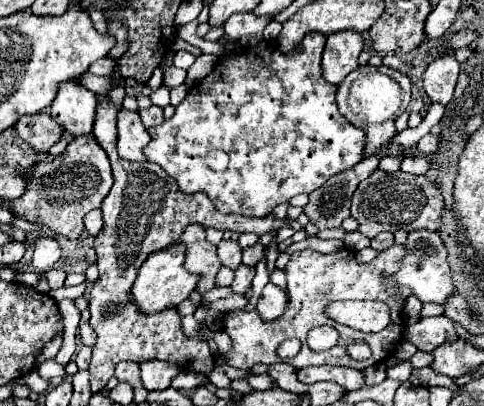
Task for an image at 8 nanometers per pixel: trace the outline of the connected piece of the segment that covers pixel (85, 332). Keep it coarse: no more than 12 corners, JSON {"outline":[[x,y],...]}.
{"outline":[[87,322],[79,324],[81,342],[89,348],[95,346],[95,332]]}

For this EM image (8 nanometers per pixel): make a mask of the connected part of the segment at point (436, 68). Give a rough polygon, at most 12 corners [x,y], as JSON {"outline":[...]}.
{"outline":[[455,54],[433,60],[423,88],[433,102],[453,96],[459,62]]}

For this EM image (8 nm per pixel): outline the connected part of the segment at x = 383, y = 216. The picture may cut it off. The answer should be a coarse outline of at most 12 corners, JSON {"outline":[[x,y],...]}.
{"outline":[[375,170],[357,186],[359,232],[439,230],[443,198],[423,175]]}

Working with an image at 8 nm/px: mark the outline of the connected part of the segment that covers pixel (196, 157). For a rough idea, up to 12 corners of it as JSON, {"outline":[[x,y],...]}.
{"outline":[[325,36],[221,56],[143,150],[257,218],[361,162]]}

